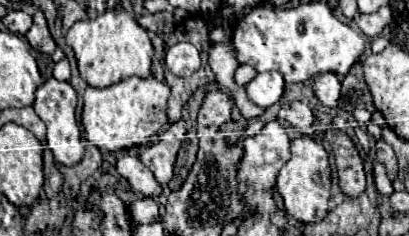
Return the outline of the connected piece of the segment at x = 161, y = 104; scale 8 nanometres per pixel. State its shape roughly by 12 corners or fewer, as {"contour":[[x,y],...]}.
{"contour":[[128,77],[86,87],[86,141],[106,151],[150,143],[170,87]]}

